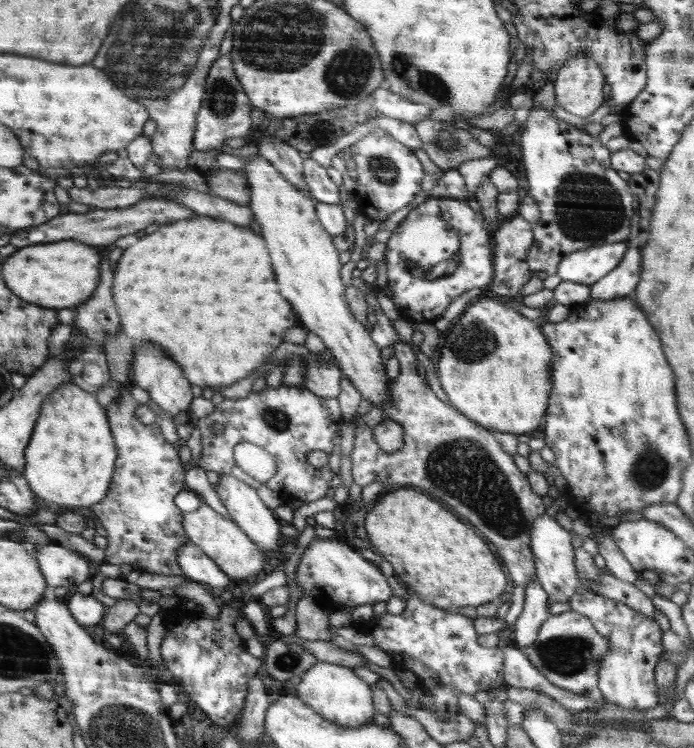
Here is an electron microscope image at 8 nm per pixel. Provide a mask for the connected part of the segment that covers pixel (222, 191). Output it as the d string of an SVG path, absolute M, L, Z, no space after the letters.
M221 169L214 171L212 175L203 173L203 177L208 184L210 195L228 198L231 202L240 205L247 205L250 202L250 188L248 188L246 176L242 176L240 171Z

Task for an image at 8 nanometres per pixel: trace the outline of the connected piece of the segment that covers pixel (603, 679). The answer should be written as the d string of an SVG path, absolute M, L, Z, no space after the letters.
M578 586L576 593L568 601L570 611L582 614L597 628L598 634L610 642L610 652L600 662L600 681L598 694L608 702L628 710L646 710L654 708L660 701L660 694L655 682L655 666L662 654L662 636L664 632L653 618L649 618L634 608L617 602Z

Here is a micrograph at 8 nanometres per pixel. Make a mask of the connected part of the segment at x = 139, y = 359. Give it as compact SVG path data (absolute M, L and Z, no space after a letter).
M144 344L134 350L133 356L131 379L134 380L134 384L147 390L150 400L172 416L181 411L188 412L190 403L194 400L194 383L184 378L182 368L174 360L170 360L158 344Z

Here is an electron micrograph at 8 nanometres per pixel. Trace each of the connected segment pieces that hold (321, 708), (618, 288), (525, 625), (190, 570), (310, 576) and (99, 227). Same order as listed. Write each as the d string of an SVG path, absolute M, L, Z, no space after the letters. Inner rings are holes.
M317 661L314 666L302 674L302 681L298 684L297 697L317 711L322 718L343 727L360 727L372 723L374 706L370 686L360 680L354 672L340 666L338 663Z
M628 247L622 262L590 287L586 301L606 301L632 294L640 280L641 247Z
M535 573L524 590L526 590L524 609L513 626L514 640L522 650L526 650L528 645L537 640L538 629L542 628L544 621L551 616L549 594L542 588Z
M191 542L177 549L177 564L181 572L191 581L220 590L224 590L229 583L230 578Z
M317 537L310 543L304 552L300 564L296 570L296 581L302 589L303 596L312 596L317 599L326 599L329 604L350 606L355 608L361 605L375 605L379 602L386 602L393 597L387 578L385 578L378 565L362 558L354 548L334 539L318 539Z
M146 200L130 206L130 208L120 208L120 210L96 210L92 214L66 214L62 218L54 218L54 222L46 222L46 226L21 230L22 234L14 233L10 244L22 249L34 244L44 244L44 242L60 242L60 240L82 240L90 242L94 246L106 246L116 242L120 236L134 234L138 230L144 230L150 224L170 224L178 222L182 218L190 218L192 210L186 210L184 206L166 200ZM110 240L110 242L106 242Z

